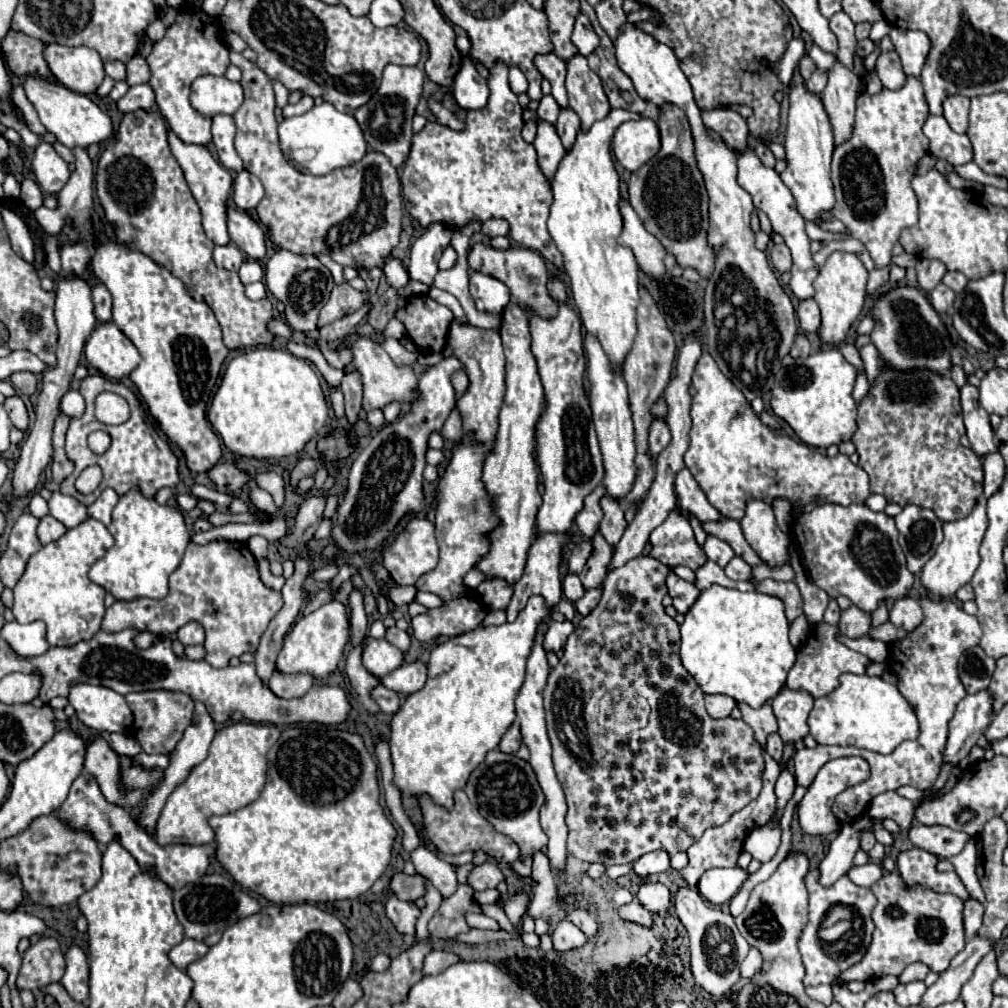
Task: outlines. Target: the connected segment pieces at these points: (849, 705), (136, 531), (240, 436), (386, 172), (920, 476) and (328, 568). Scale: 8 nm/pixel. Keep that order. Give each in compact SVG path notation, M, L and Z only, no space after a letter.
M843 673L839 681L841 685L831 695L815 699L809 715L809 729L817 743L859 747L887 755L905 739L915 739L919 735L915 711L893 683L881 677L855 673Z
M133 489L125 493L115 505L109 533L113 535L115 545L91 565L89 579L101 585L117 601L167 597L167 579L179 567L191 539L181 511L159 505L155 499L145 499L137 489Z
M253 347L227 365L207 419L233 453L281 459L299 453L325 425L327 413L319 377L305 359L273 347Z
M231 51L231 63L243 73L241 87L245 101L235 117L235 149L249 173L257 175L265 187L265 197L257 205L257 217L267 227L267 237L295 255L325 253L339 265L361 269L383 267L401 235L401 183L395 167L383 153L369 151L355 165L333 169L323 177L303 173L293 167L279 149L275 121L273 81L253 61Z
M881 365L875 385L859 405L857 431L851 441L859 453L859 467L865 469L871 479L871 493L879 493L901 507L907 503L929 507L941 521L955 521L967 517L977 499L983 495L983 465L979 465L981 459L975 457L971 449L959 443L963 433L959 389L953 379L921 369L901 373Z
M329 563L325 567L314 570L313 578L316 581L331 581L335 573L337 573L337 565L335 563Z

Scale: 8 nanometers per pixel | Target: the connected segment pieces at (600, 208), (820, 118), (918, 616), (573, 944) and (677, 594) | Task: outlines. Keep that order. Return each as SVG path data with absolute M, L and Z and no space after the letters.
M611 109L609 115L603 121L597 121L591 129L579 129L575 145L571 145L569 151L565 151L555 177L551 181L553 189L553 203L551 213L547 219L549 235L553 237L557 249L563 253L565 259L565 271L571 279L571 291L573 301L581 313L585 331L597 335L601 341L607 357L611 363L623 365L625 355L629 353L633 339L637 335L637 323L635 323L635 309L639 303L639 285L637 285L637 261L625 245L619 245L619 235L623 231L623 217L619 213L619 173L615 171L613 157L611 157L611 139L615 129L625 123L639 119L637 113L631 113L627 109Z
M801 75L793 77L789 85L789 101L791 107L785 131L787 169L781 173L781 181L791 189L797 211L807 221L817 221L821 211L831 211L831 207L835 205L833 183L831 183L831 153L835 149L833 131L821 99L805 89L805 81Z
M903 597L897 599L889 609L889 621L899 629L913 631L923 621L923 611L915 599Z
M563 919L555 931L553 931L553 945L555 945L555 951L563 953L563 951L569 951L569 949L577 949L577 947L583 947L587 943L587 937L585 933L575 927L573 923L569 923L567 919Z
M669 573L667 587L669 587L669 595L673 597L673 607L679 613L687 613L687 609L691 609L691 605L697 601L701 593L693 583L679 579L675 573Z

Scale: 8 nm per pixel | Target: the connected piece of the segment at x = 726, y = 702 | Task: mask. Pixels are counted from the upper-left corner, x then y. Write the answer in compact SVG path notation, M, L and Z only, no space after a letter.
M705 695L707 713L715 719L729 717L735 705L737 705L737 701L733 697L727 697L727 695Z

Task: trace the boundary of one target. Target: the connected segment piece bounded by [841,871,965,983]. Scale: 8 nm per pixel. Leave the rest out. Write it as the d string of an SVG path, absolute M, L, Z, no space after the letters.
M885 873L875 885L871 885L877 905L873 909L873 943L865 957L841 973L841 981L871 981L883 975L899 977L903 969L915 961L929 965L931 971L941 973L949 967L951 959L965 947L963 937L963 901L955 895L935 893L929 887L907 889L899 873Z

